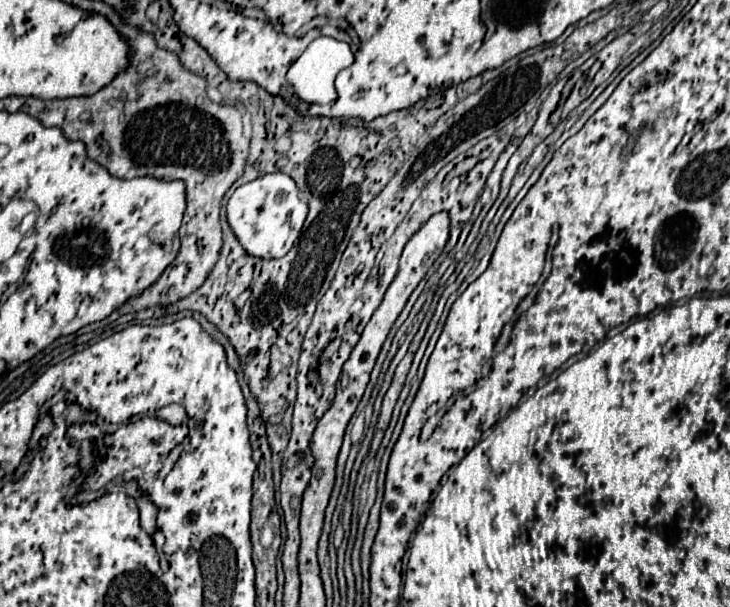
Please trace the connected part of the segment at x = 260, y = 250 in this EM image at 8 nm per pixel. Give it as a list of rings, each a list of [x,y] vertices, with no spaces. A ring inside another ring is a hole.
[[[271,173],[235,189],[227,203],[227,221],[249,255],[273,259],[283,257],[297,241],[303,221],[307,217],[307,203],[299,199],[295,181],[285,173]]]

